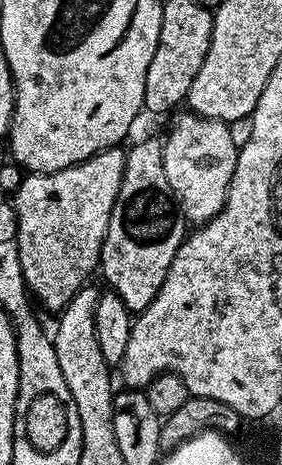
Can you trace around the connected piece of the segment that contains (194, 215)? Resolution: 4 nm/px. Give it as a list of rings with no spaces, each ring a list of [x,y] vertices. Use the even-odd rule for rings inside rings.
[[[190,111],[184,114],[163,141],[165,179],[169,179],[169,187],[175,193],[184,218],[191,223],[206,223],[217,216],[227,201],[227,189],[231,186],[239,149],[228,122],[196,117]]]

